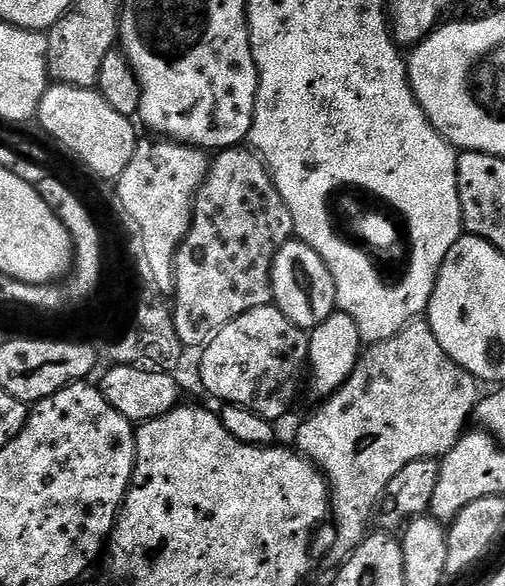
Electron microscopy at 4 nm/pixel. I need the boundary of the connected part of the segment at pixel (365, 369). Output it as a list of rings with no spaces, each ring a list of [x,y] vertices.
[[[420,318],[408,324],[406,328],[402,328],[393,338],[383,340],[380,344],[370,345],[360,355],[353,374],[333,395],[326,397],[320,403],[323,405],[300,426],[299,433],[295,436],[296,445],[294,444],[294,447],[323,473],[323,478],[327,481],[330,515],[332,516],[338,513],[343,520],[348,522],[357,522],[361,518],[372,518],[377,505],[382,501],[383,491],[387,489],[389,482],[393,482],[393,478],[397,478],[397,474],[401,474],[401,470],[405,470],[405,466],[409,466],[409,462],[439,458],[449,450],[453,450],[453,446],[459,441],[459,437],[464,435],[465,429],[468,427],[468,425],[466,426],[467,420],[469,424],[469,421],[475,415],[475,405],[481,399],[481,391],[479,392],[478,387],[480,388],[480,385],[477,383],[475,377],[459,366],[441,348],[441,344],[437,342],[437,338],[434,337],[433,330],[430,328],[426,319]]]

